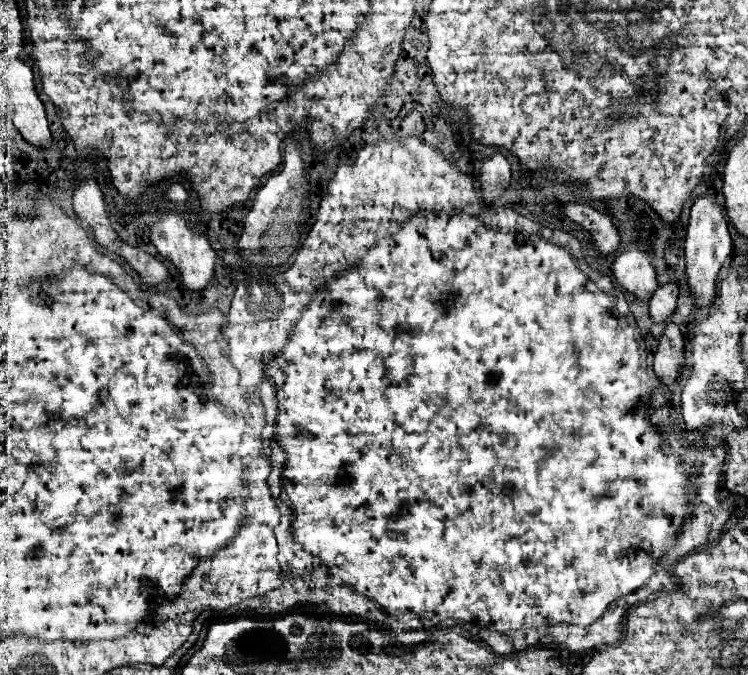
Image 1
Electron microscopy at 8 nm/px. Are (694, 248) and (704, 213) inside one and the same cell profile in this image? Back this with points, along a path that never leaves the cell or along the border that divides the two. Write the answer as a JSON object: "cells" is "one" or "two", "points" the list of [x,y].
{"cells":"one","points":[[699,231]]}

